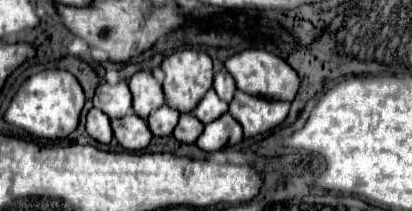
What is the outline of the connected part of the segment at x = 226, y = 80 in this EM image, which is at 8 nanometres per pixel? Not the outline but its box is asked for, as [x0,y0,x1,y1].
[214,71,236,103]

